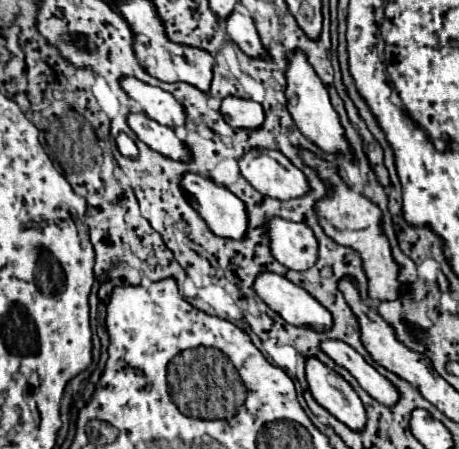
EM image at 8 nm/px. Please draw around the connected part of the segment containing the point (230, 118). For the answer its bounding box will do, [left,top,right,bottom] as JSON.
[221,96,265,130]

